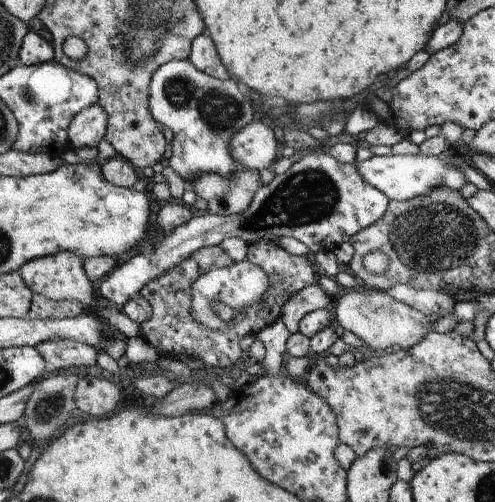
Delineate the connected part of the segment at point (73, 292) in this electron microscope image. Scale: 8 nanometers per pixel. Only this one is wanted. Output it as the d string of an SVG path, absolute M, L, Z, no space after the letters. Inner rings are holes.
M63 251L53 256L30 260L18 272L24 277L25 284L37 294L45 295L52 300L79 301L96 307L94 285L92 285L88 273L84 273L84 268L82 267L82 259L78 254L73 251Z

